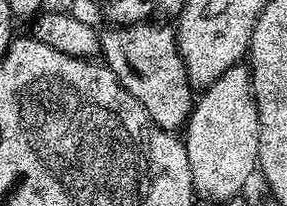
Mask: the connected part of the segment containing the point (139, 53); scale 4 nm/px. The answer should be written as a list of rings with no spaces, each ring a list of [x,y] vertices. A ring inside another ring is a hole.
[[[152,22],[135,23],[126,27],[110,26],[100,32],[100,58],[115,77],[147,109],[151,121],[165,131],[180,132],[189,121],[195,102],[194,88],[189,85],[185,66],[177,54],[174,28],[152,27]],[[165,66],[165,67],[161,67]],[[161,67],[161,68],[157,68]]]

